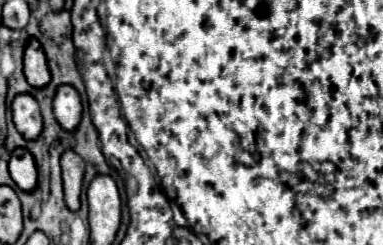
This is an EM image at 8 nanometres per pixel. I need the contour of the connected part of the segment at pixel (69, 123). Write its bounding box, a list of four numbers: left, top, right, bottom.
[53,85,83,133]

